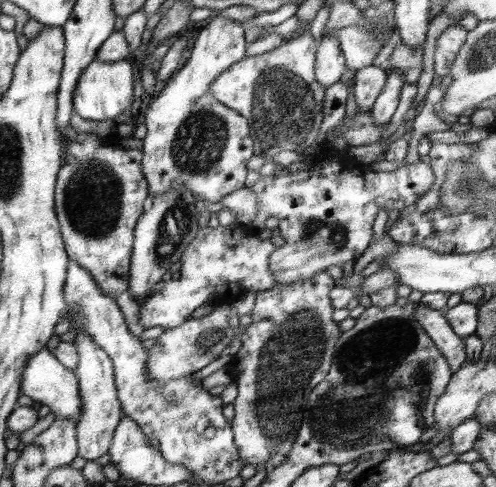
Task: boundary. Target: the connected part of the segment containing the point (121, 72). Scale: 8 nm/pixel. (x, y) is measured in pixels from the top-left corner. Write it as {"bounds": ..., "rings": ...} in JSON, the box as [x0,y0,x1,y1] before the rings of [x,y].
{"bounds":[74,54,134,126],"rings":[[[97,54],[79,76],[78,86],[74,90],[76,112],[82,118],[90,120],[112,120],[116,126],[119,123],[114,120],[116,118],[114,114],[120,114],[132,102],[132,84],[134,84],[134,72],[130,62],[126,59],[106,62]]]}

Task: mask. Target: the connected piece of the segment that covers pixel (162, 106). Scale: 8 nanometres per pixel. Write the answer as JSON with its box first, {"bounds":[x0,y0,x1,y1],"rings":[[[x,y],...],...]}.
{"bounds":[141,14,255,204],"rings":[[[215,14],[196,39],[192,40],[186,64],[168,79],[168,83],[158,96],[146,101],[147,133],[145,139],[142,139],[141,151],[143,172],[150,189],[149,199],[162,196],[177,184],[181,184],[182,191],[193,192],[197,200],[204,200],[206,204],[210,204],[222,200],[227,194],[244,186],[248,172],[246,162],[252,156],[252,150],[255,150],[252,148],[255,142],[250,138],[248,120],[228,108],[228,105],[217,101],[211,93],[212,83],[233,64],[244,59],[246,59],[246,40],[240,22]]]}

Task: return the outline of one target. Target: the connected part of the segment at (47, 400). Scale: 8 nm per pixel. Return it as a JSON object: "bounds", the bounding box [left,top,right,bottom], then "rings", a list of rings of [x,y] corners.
{"bounds":[22,348,83,424],"rings":[[[43,348],[27,360],[27,370],[23,374],[22,395],[32,398],[36,406],[48,405],[55,413],[56,419],[72,419],[76,424],[82,419],[83,405],[81,386],[76,370],[72,371],[52,354]]]}

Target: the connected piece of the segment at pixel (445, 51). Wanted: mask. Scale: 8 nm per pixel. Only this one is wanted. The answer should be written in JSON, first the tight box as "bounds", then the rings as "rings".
{"bounds":[434,25,467,76],"rings":[[[451,25],[436,40],[434,55],[434,74],[443,76],[450,74],[453,60],[466,41],[467,31],[460,25]]]}

